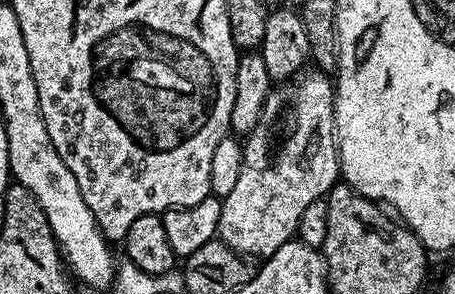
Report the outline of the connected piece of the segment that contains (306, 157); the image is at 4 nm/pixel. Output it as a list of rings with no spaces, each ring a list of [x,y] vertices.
[[[306,68],[286,82],[276,83],[270,89],[259,116],[259,124],[244,139],[243,172],[235,189],[221,203],[217,232],[221,241],[235,252],[253,260],[269,258],[283,244],[294,241],[299,228],[299,216],[317,198],[325,198],[338,185],[341,158],[337,154],[337,129],[333,115],[335,86],[316,68]]]

